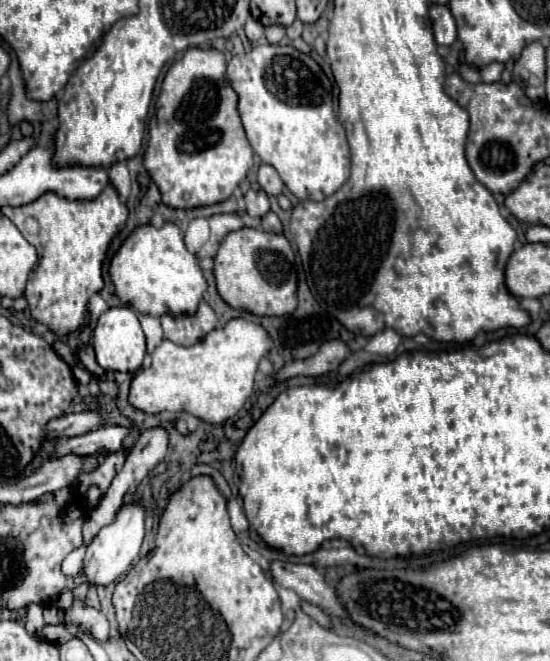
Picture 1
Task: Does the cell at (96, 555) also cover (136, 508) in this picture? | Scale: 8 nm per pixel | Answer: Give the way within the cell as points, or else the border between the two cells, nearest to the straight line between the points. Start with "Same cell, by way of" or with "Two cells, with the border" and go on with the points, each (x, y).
Same cell, by way of (131, 527)

